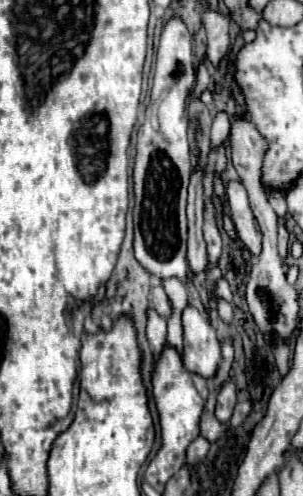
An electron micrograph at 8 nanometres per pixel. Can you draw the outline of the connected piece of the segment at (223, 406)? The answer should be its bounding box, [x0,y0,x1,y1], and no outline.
[215,379,237,423]

